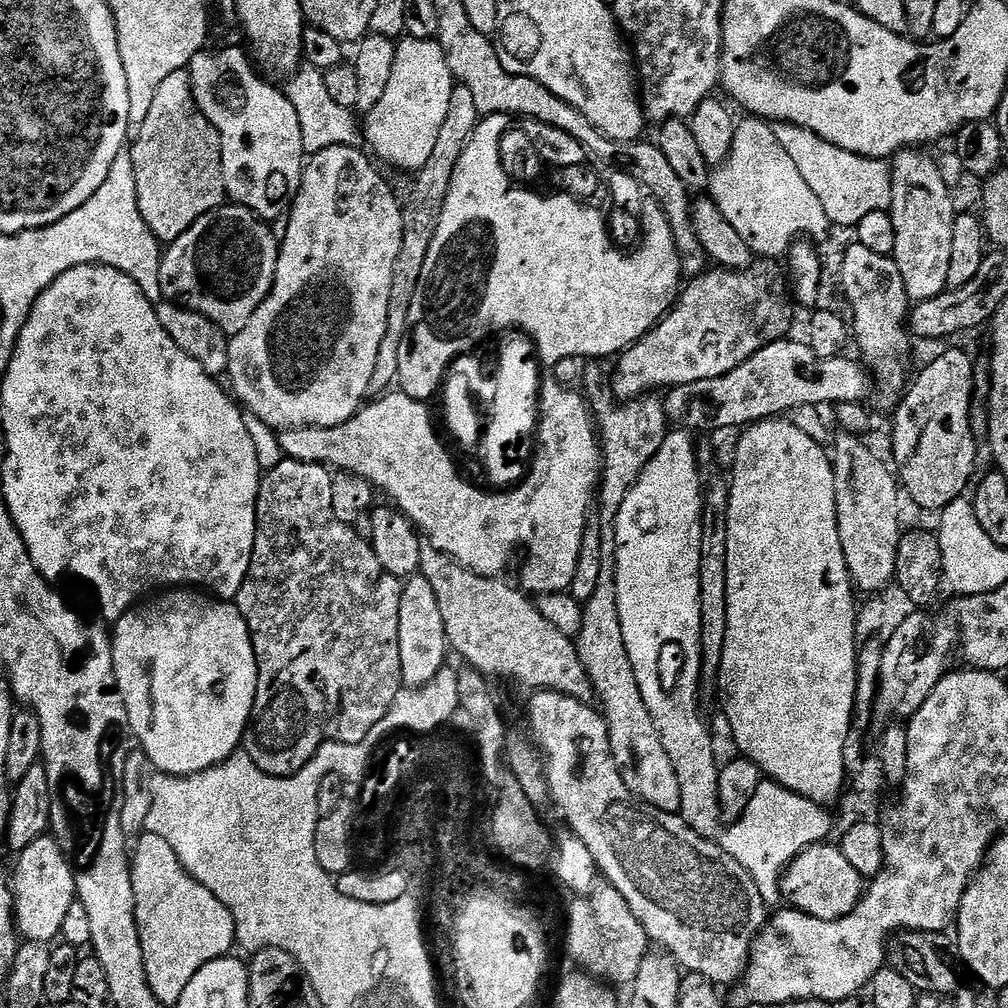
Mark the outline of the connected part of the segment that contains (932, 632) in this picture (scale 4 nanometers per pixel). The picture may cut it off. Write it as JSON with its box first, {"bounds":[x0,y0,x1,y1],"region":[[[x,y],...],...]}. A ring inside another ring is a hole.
{"bounds":[875,610,960,726],"region":[[[917,610],[906,622],[884,640],[880,685],[876,691],[875,719],[887,726],[893,722],[907,722],[934,694],[934,686],[949,671],[948,663],[952,660],[952,652],[957,651],[960,634],[955,623],[943,620],[940,616],[931,616],[931,611]]]}

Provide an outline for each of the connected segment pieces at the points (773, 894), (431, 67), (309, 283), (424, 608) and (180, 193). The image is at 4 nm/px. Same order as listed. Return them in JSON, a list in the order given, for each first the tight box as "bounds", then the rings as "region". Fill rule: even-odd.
[{"bounds":[616,430,832,906],"region":[[[684,430],[669,431],[668,437],[664,439],[662,446],[658,450],[658,454],[654,454],[654,458],[650,458],[646,470],[642,470],[642,474],[638,478],[638,482],[630,490],[630,494],[626,494],[626,502],[622,502],[622,510],[618,510],[618,518],[616,519],[616,597],[618,598],[618,618],[622,622],[622,638],[626,638],[626,654],[630,654],[630,666],[634,666],[634,678],[638,678],[638,690],[642,690],[642,698],[646,702],[646,710],[650,710],[650,718],[654,718],[654,726],[658,726],[658,734],[662,738],[662,746],[666,746],[666,754],[670,754],[670,762],[674,762],[674,774],[678,774],[678,786],[682,786],[682,802],[680,803],[678,815],[700,836],[709,838],[718,837],[720,848],[726,850],[726,854],[730,854],[730,858],[742,862],[742,866],[746,866],[746,870],[750,874],[750,878],[754,878],[754,882],[758,886],[758,890],[762,894],[765,904],[775,906],[776,903],[781,903],[782,900],[780,881],[784,879],[785,868],[789,868],[792,865],[792,860],[798,858],[798,854],[802,854],[810,846],[825,843],[831,837],[828,835],[832,832],[832,816],[828,813],[831,811],[825,805],[815,804],[810,798],[799,796],[789,788],[764,786],[760,789],[758,802],[752,803],[747,812],[739,820],[729,823],[727,825],[728,829],[721,836],[718,835],[720,832],[720,824],[722,825],[720,798],[718,796],[720,768],[718,767],[718,763],[716,764],[716,752],[712,749],[712,736],[708,733],[708,724],[700,717],[700,687],[702,687],[700,678],[700,665],[702,663],[700,658],[700,643],[702,642],[700,567],[702,566],[702,514],[704,513],[705,485],[702,483],[702,480],[700,484],[702,465],[698,459],[698,448],[692,445],[692,440],[688,436],[691,435]],[[668,647],[672,647],[674,651],[680,652],[680,660],[674,661],[669,666],[669,680],[664,681],[664,676],[660,673],[660,667],[664,664],[664,651]]]},{"bounds":[364,36,454,174],"region":[[[413,36],[401,39],[396,46],[386,94],[382,94],[378,106],[366,116],[368,125],[364,132],[369,146],[386,163],[409,174],[419,172],[430,159],[434,142],[438,142],[438,130],[442,130],[446,110],[450,110],[453,87],[454,77],[439,39],[419,40]]]},{"bounds":[226,146,404,430],"region":[[[330,146],[330,150],[315,153],[305,163],[300,189],[286,216],[288,229],[285,230],[284,236],[282,232],[280,240],[280,257],[274,274],[274,286],[262,306],[254,310],[250,322],[246,322],[239,334],[228,341],[230,362],[226,376],[227,379],[232,379],[231,395],[249,413],[252,411],[262,423],[269,424],[270,427],[276,428],[275,430],[333,428],[355,416],[369,395],[370,378],[374,378],[374,366],[378,366],[378,346],[382,346],[382,338],[386,334],[386,314],[390,306],[390,286],[394,282],[394,262],[398,262],[398,250],[402,250],[404,209],[401,201],[396,201],[396,196],[392,193],[391,186],[384,181],[383,174],[362,153],[360,148]]]},{"bounds":[398,575,450,689],"region":[[[422,575],[409,576],[403,581],[402,606],[398,610],[398,650],[402,654],[402,678],[409,689],[421,688],[430,683],[440,670],[446,667],[447,656],[450,656],[450,645],[446,626],[442,622],[442,610],[438,610],[438,598],[430,582]]]},{"bounds":[130,71,225,242],"region":[[[188,71],[175,72],[168,78],[162,78],[158,86],[158,94],[154,94],[154,102],[150,105],[150,114],[142,126],[142,134],[131,141],[130,151],[134,162],[134,174],[138,186],[138,210],[142,210],[142,218],[146,226],[161,242],[176,240],[198,218],[225,203],[224,171],[222,170],[222,138],[218,130],[202,114],[192,89],[192,75]]]}]

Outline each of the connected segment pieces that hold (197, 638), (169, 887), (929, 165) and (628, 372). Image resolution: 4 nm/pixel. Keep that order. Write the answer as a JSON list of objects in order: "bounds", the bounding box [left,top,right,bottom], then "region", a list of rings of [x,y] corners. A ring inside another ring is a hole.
[{"bounds":[110,590,258,776],"region":[[[196,590],[165,591],[163,594],[152,598],[157,598],[157,600],[149,599],[139,606],[133,607],[121,620],[115,621],[116,633],[113,631],[110,636],[112,661],[116,671],[116,690],[120,693],[120,699],[123,700],[126,706],[131,735],[134,737],[135,743],[136,740],[140,743],[137,744],[139,751],[148,755],[148,760],[151,762],[153,769],[165,776],[193,776],[202,770],[210,770],[214,766],[226,762],[226,758],[230,758],[241,747],[244,732],[248,728],[248,720],[252,716],[252,707],[256,697],[258,662],[254,654],[252,635],[242,618],[242,614],[237,610],[235,603],[221,602],[219,599],[209,598],[207,595],[204,595],[205,597],[199,596],[199,594],[204,595]]]},{"bounds":[130,831,236,1006],"region":[[[145,831],[135,841],[134,851],[130,856],[132,866],[132,885],[134,886],[134,902],[136,903],[136,921],[138,934],[142,942],[142,958],[150,990],[154,998],[162,1006],[175,1006],[182,998],[187,983],[199,970],[215,959],[222,959],[233,951],[236,944],[236,927],[234,918],[202,882],[198,882],[182,866],[178,854],[170,850],[166,838],[158,838],[158,834]]]},{"bounds":[890,148,958,301],"region":[[[905,148],[895,153],[891,161],[892,170],[892,206],[890,215],[894,222],[894,250],[892,259],[902,274],[902,282],[906,282],[906,294],[909,301],[929,300],[948,288],[950,278],[950,249],[954,246],[954,222],[958,215],[956,204],[952,201],[953,189],[942,178],[942,170],[937,161],[928,157],[924,150]]]},{"bounds":[610,258,797,402],"region":[[[764,258],[753,263],[750,270],[733,270],[713,267],[703,275],[689,279],[678,297],[680,305],[673,307],[656,327],[650,329],[637,344],[625,348],[615,361],[616,369],[610,372],[613,396],[623,402],[637,400],[640,396],[655,393],[656,388],[667,390],[690,382],[702,382],[706,378],[722,378],[730,374],[746,358],[750,358],[765,344],[785,339],[797,305],[785,269],[775,259]]]}]

